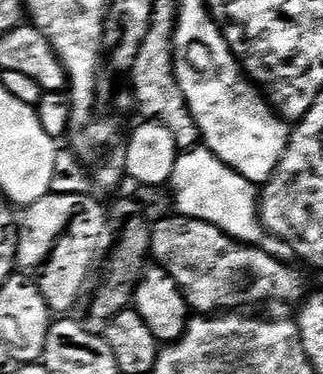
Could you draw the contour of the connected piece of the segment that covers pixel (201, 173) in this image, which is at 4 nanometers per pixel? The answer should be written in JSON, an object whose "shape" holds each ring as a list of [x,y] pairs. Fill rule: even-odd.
{"shape":[[[196,146],[180,151],[175,159],[169,188],[173,193],[173,204],[178,215],[188,216],[190,220],[209,222],[233,239],[240,240],[242,244],[264,248],[269,255],[276,256],[279,260],[292,259],[291,249],[263,227],[263,221],[259,218],[256,185],[234,172],[225,162],[221,162],[221,158],[217,158],[207,147]]]}

